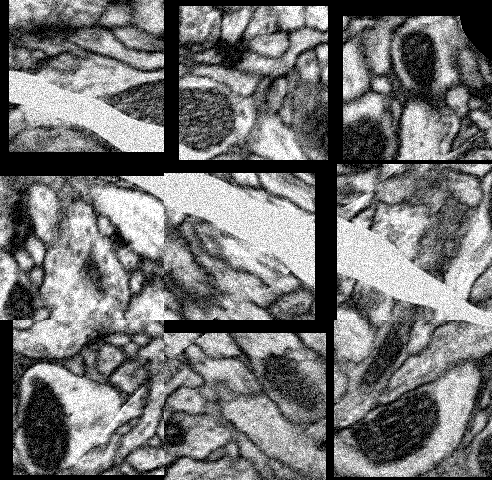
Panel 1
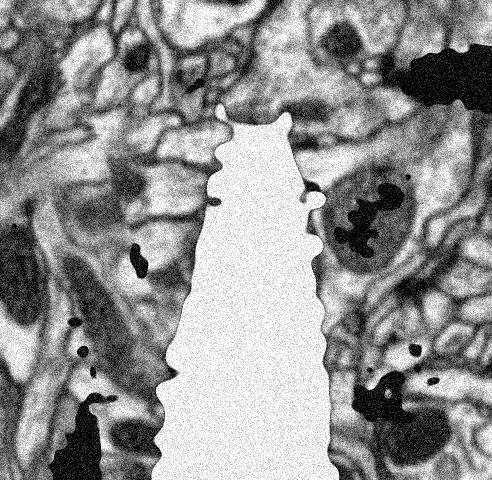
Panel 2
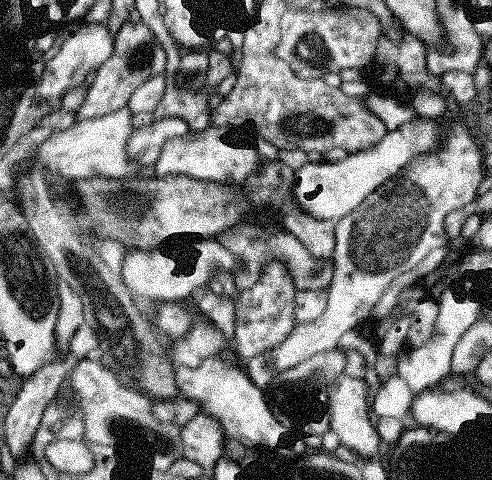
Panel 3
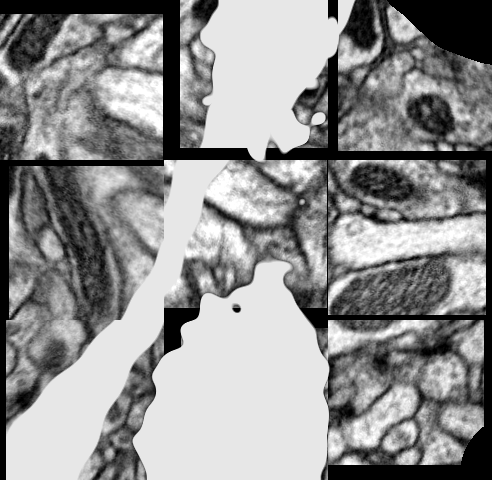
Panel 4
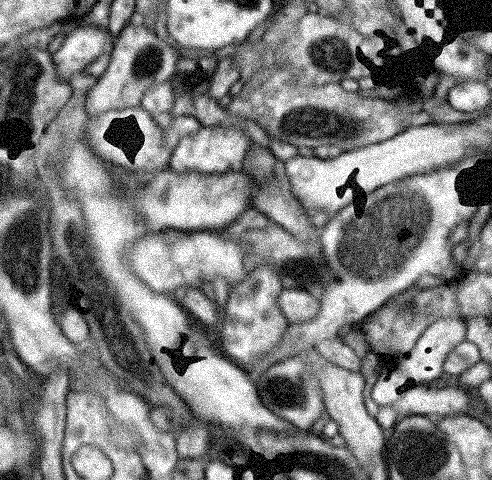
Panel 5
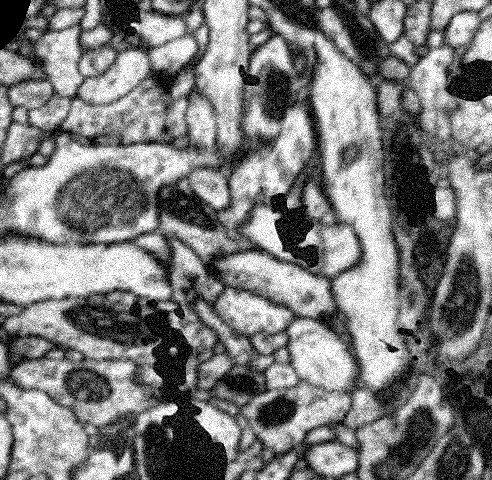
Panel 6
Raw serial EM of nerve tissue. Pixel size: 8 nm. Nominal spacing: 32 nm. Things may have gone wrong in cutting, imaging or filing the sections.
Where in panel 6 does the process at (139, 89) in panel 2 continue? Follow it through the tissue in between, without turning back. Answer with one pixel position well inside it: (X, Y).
(280, 375)

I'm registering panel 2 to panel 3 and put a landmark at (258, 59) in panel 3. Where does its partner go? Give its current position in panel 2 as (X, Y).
(273, 54)

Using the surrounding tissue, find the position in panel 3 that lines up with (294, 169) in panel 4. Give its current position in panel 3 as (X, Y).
(221, 156)

